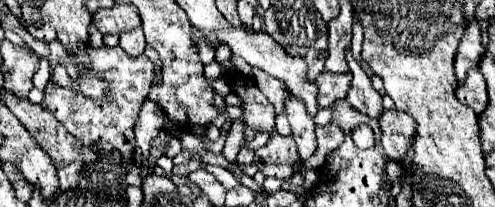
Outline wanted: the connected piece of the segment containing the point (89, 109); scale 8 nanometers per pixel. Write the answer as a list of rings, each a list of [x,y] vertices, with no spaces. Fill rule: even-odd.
[[[103,45],[101,49],[89,49],[89,55],[91,55],[91,61],[93,61],[91,65],[93,65],[95,69],[99,69],[97,73],[99,73],[99,75],[103,75],[103,77],[105,77],[105,79],[111,83],[111,91],[109,91],[109,93],[107,93],[103,99],[97,99],[97,101],[95,101],[95,99],[89,99],[89,97],[85,97],[85,95],[79,95],[77,91],[63,89],[63,87],[55,85],[53,81],[49,81],[49,83],[47,83],[47,87],[45,87],[45,99],[43,99],[43,103],[41,103],[41,105],[43,105],[43,109],[47,109],[47,111],[49,111],[49,113],[51,113],[51,115],[57,119],[57,121],[61,121],[61,123],[65,125],[65,129],[67,129],[67,131],[69,131],[69,133],[71,133],[71,135],[77,139],[77,141],[81,141],[83,145],[85,145],[85,143],[95,143],[97,139],[109,139],[109,141],[111,141],[111,145],[113,145],[113,147],[115,147],[119,153],[123,153],[123,157],[125,157],[127,161],[131,161],[131,159],[133,159],[133,151],[135,151],[135,135],[133,135],[133,125],[135,125],[137,113],[139,113],[139,109],[141,109],[141,105],[143,105],[143,101],[145,101],[145,97],[147,97],[149,89],[151,89],[151,83],[153,83],[153,79],[155,79],[155,71],[153,71],[153,69],[155,69],[155,65],[153,65],[153,61],[151,61],[147,55],[137,55],[137,57],[127,55],[127,53],[125,53],[125,51],[123,51],[119,45],[117,45],[117,47],[107,47],[107,45]]]

